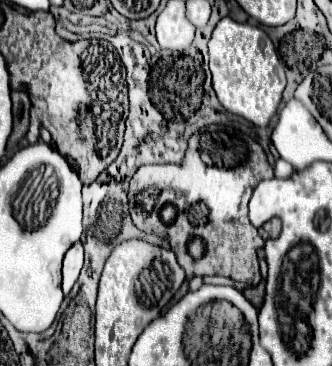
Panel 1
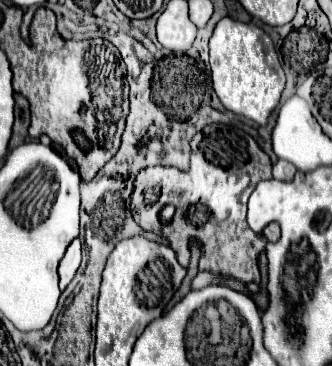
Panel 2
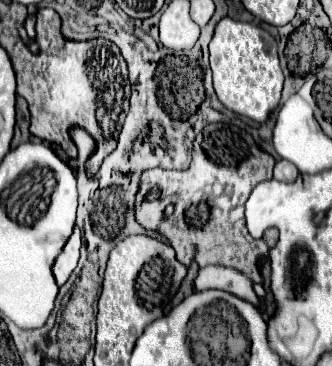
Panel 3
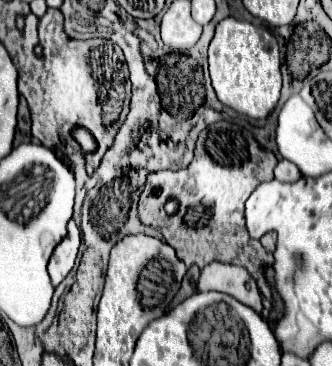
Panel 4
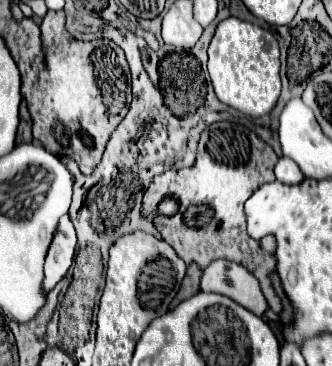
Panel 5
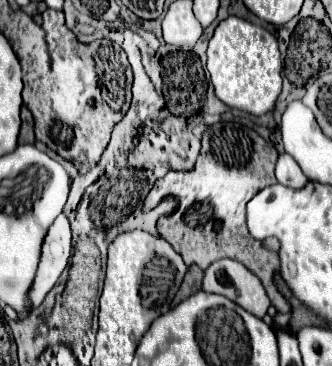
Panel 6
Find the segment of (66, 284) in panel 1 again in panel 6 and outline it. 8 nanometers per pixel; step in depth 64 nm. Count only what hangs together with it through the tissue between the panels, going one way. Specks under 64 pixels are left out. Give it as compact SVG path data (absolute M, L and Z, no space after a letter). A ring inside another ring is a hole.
M60 214L48 228L42 250L40 250L40 264L34 276L34 282L28 290L28 300L32 308L38 308L44 296L60 278L62 270L68 266L68 258L72 254L72 234L70 224L64 214Z

